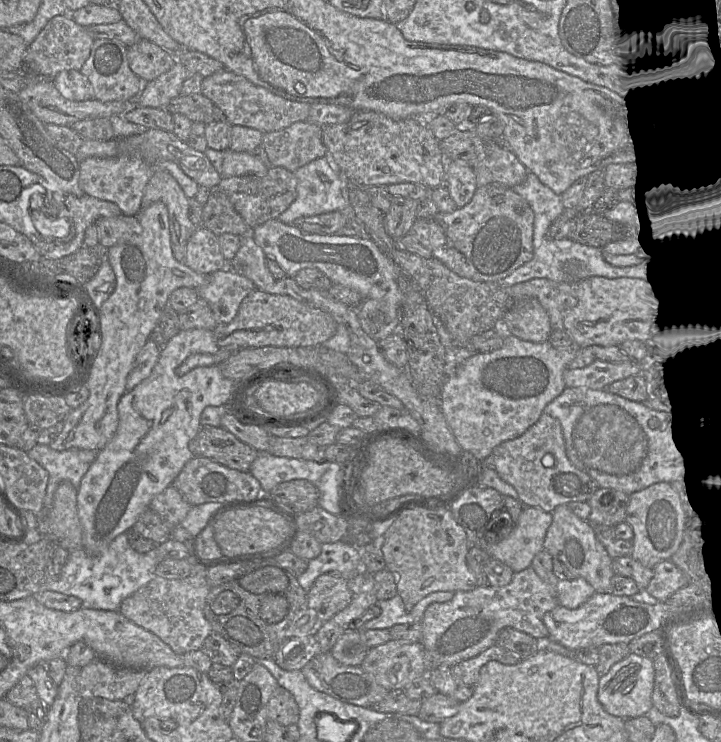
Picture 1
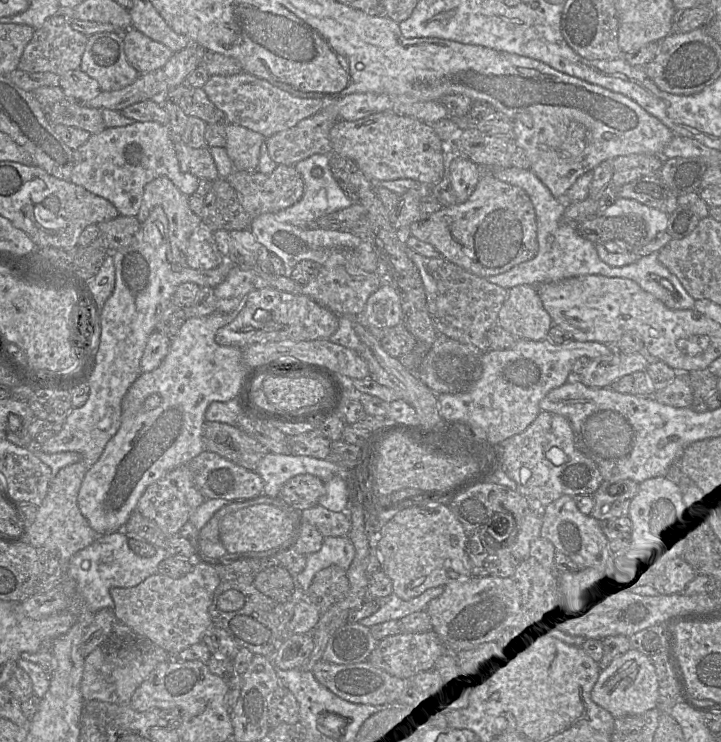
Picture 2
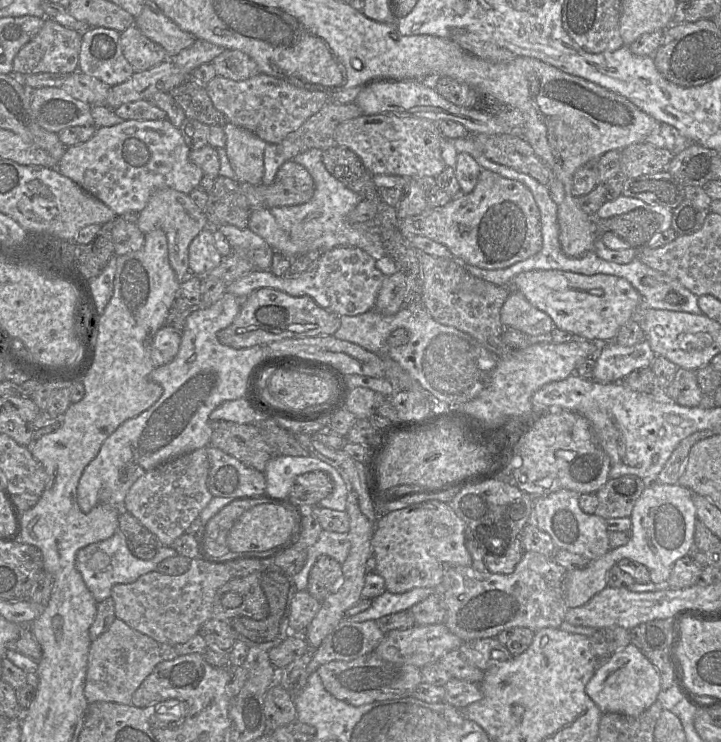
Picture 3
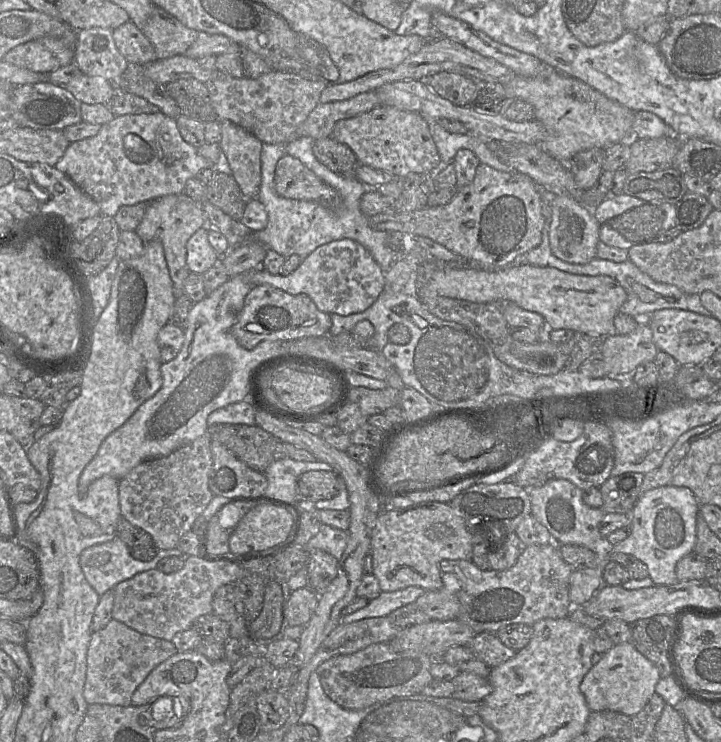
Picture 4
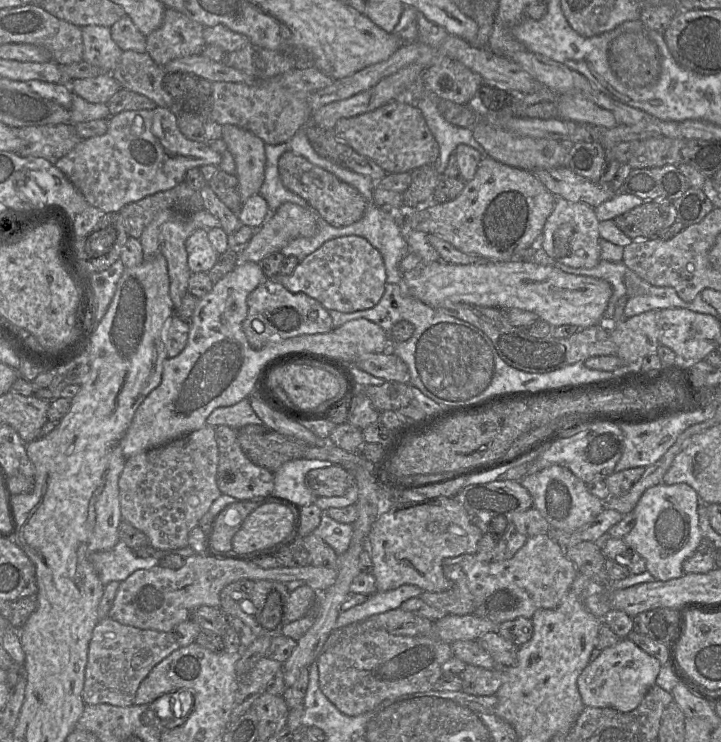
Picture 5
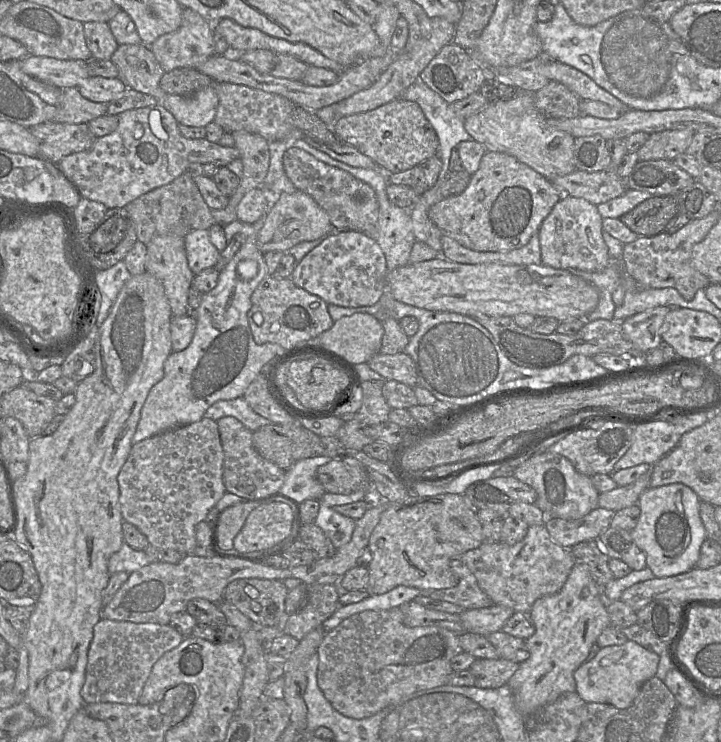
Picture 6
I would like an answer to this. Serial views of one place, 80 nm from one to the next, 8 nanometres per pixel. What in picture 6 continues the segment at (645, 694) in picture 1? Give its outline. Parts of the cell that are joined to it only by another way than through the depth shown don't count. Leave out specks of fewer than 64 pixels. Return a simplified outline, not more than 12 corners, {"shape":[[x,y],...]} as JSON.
{"shape":[[631,640],[574,672],[586,703],[628,708],[659,656]]}

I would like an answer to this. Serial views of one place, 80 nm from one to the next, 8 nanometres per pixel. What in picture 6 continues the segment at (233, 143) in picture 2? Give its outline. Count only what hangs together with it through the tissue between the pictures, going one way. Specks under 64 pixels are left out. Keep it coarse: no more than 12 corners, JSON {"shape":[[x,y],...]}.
{"shape":[[246,131],[231,133],[240,153],[240,185],[227,207],[212,209],[222,226],[238,220],[236,209],[248,191],[263,186],[269,142]]}

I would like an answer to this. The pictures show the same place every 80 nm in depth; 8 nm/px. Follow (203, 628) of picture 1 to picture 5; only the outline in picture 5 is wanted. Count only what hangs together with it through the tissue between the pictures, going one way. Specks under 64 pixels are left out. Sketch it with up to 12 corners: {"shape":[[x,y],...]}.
{"shape":[[196,554],[120,583],[109,617],[171,632],[200,606],[219,607],[238,580],[302,581],[323,593],[335,568],[263,569]]}

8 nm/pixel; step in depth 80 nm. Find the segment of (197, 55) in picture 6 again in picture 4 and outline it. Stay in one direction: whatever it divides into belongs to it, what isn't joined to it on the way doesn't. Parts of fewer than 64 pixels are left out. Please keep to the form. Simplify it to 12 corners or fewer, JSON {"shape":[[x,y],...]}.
{"shape":[[154,6],[142,29],[157,60],[184,55],[198,36]]}

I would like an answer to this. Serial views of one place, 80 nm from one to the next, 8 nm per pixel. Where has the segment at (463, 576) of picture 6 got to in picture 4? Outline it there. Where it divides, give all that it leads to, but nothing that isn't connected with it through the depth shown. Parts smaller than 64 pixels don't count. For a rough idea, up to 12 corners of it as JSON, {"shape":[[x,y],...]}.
{"shape":[[442,573],[442,588],[425,591],[415,603],[431,620],[456,619],[461,584]]}

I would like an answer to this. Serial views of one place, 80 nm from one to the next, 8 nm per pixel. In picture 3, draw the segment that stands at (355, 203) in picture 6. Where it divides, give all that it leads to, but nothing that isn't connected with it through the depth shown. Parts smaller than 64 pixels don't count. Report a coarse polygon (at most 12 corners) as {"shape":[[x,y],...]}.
{"shape":[[285,161],[270,185],[240,183],[250,207],[308,202],[315,184]]}

